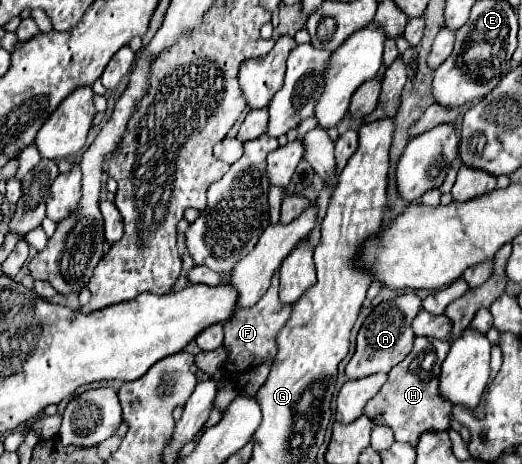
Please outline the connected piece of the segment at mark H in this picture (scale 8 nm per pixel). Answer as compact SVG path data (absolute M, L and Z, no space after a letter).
M415 338L415 346L401 364L397 364L381 390L367 402L365 416L375 424L385 424L393 430L397 442L417 446L417 440L427 430L449 430L449 408L439 400L439 364L447 356L449 340L437 338Z

